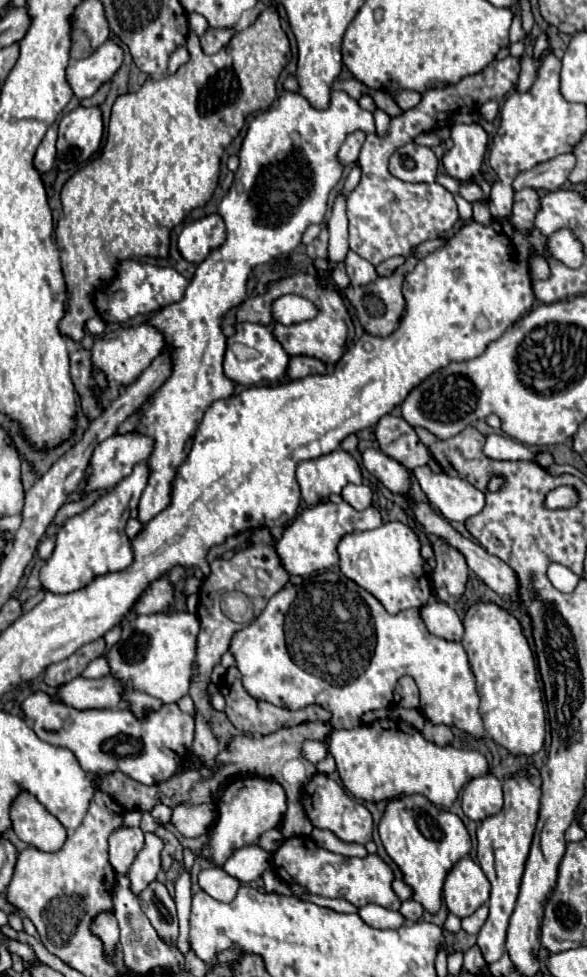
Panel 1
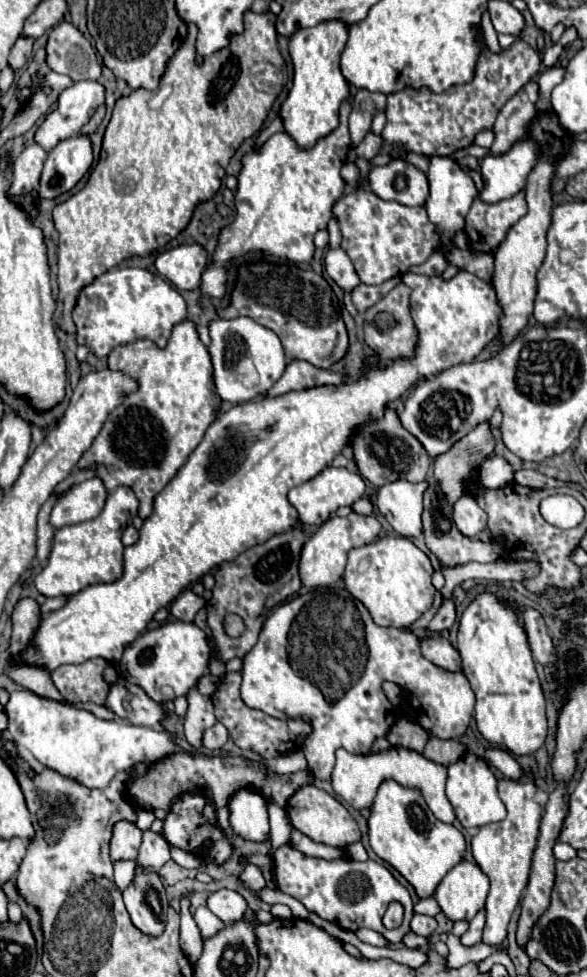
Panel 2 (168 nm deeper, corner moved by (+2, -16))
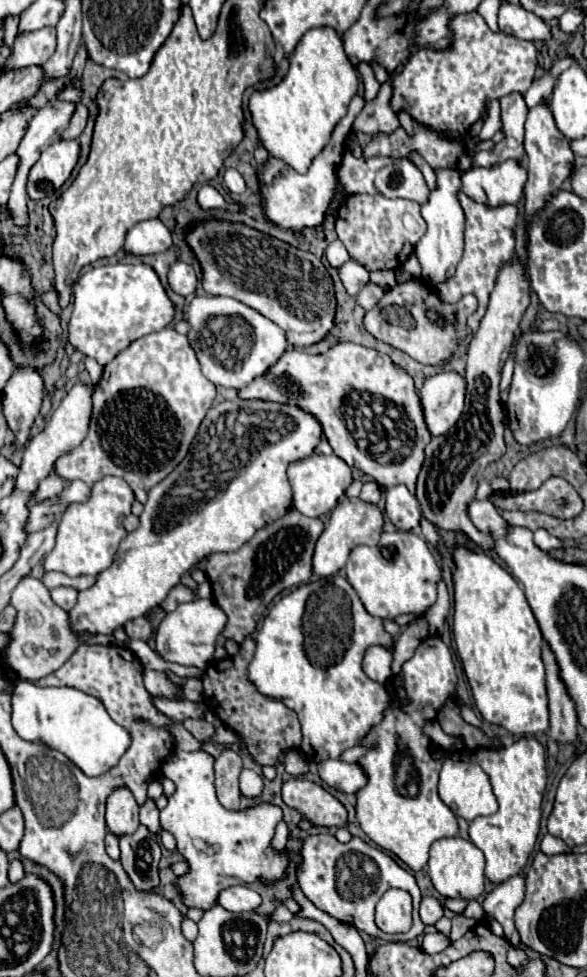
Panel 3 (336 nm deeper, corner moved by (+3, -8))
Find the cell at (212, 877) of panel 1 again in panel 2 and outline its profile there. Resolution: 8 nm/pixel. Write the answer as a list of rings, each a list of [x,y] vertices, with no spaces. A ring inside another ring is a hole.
[[[217,890],[207,898],[207,908],[219,916],[223,922],[237,922],[247,910],[247,902],[241,894],[233,890]]]

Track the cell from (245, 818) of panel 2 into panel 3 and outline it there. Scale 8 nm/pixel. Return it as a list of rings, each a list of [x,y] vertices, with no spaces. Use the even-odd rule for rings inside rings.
[[[242,770],[240,774],[240,792],[248,798],[256,798],[262,794],[262,776],[254,770]]]

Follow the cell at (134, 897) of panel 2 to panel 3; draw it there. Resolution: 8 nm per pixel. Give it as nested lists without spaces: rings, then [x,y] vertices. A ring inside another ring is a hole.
[[[142,824],[136,832],[120,836],[120,862],[138,890],[152,892],[158,886],[160,842]]]

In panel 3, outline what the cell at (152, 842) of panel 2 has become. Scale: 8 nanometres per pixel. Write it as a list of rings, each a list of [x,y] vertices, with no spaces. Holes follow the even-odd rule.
[[[146,798],[146,802],[140,806],[140,822],[154,834],[160,834],[160,824],[158,824],[158,808],[156,802]]]

